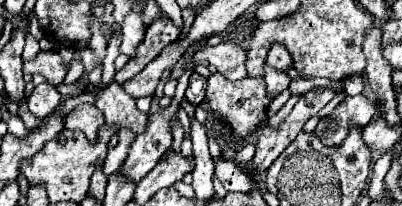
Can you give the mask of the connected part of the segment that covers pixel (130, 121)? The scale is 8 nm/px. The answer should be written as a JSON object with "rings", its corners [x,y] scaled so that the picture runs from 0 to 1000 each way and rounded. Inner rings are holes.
{"rings":[[[276,398],[266,427],[251,427],[241,447],[236,505],[256,544],[261,602],[281,602],[291,641],[316,621],[346,660],[366,631],[371,563],[336,524],[336,476],[326,476],[291,398]]]}

